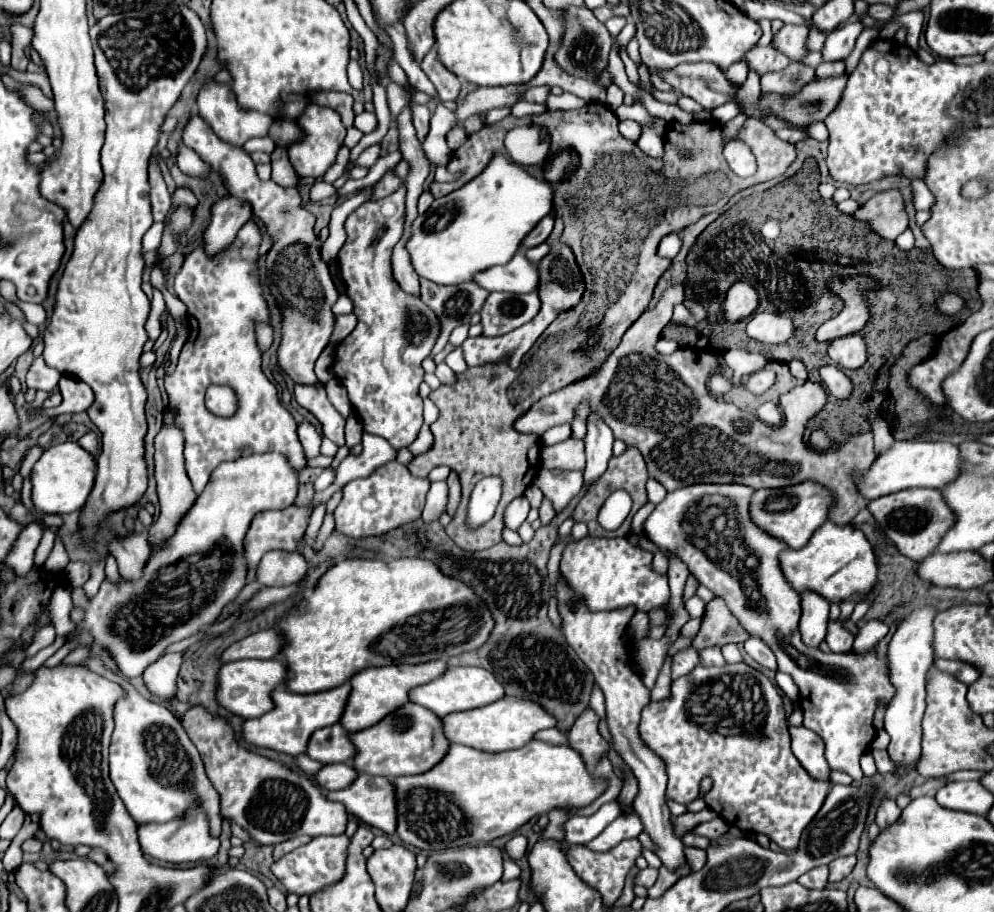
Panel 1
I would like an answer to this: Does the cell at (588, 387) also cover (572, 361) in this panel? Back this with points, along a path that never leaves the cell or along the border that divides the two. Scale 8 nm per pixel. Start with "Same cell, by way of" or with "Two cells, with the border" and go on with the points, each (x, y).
Two cells, with the border (535, 404), (541, 398), (561, 390), (561, 388), (577, 382), (577, 380), (582, 380), (592, 375), (605, 362), (607, 356), (621, 343), (622, 337)

